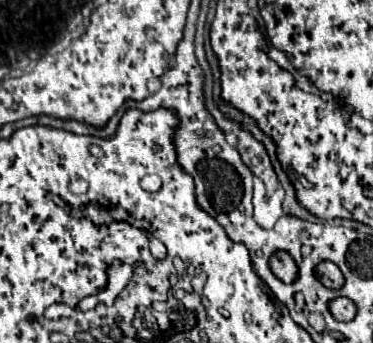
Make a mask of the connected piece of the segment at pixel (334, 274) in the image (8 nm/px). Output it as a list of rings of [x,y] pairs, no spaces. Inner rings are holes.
[[[331,261],[319,263],[319,267],[317,267],[317,277],[319,277],[319,281],[321,281],[325,287],[329,287],[329,289],[341,289],[341,287],[345,285],[345,277],[343,277],[341,269],[339,269],[335,263],[331,263]]]

